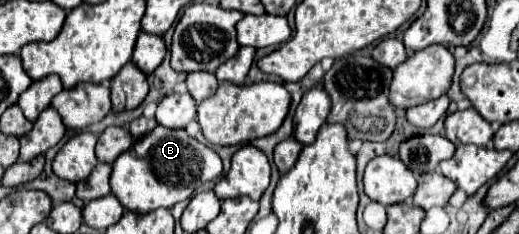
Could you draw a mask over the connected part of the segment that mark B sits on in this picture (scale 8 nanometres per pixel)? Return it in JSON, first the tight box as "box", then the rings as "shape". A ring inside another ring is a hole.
{"box":[110,126,222,214],"shape":[[[156,126],[116,158],[112,164],[110,186],[124,210],[146,214],[156,208],[172,208],[176,202],[190,198],[198,186],[216,180],[220,174],[222,160],[214,150],[188,136],[184,130]]]}

